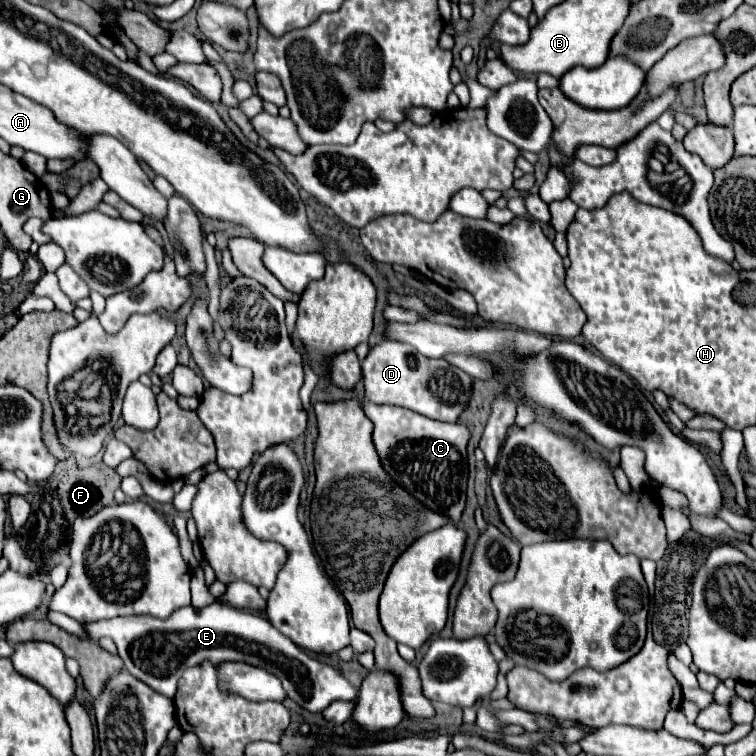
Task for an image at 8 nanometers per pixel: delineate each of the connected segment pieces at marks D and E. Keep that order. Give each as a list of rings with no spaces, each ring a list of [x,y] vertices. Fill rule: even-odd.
[[[390,340],[370,348],[368,356],[362,362],[362,376],[364,376],[366,400],[376,404],[392,404],[392,406],[408,408],[426,418],[448,424],[458,422],[460,414],[466,410],[470,402],[472,386],[474,386],[472,376],[448,364],[446,360],[428,358],[416,352],[408,344],[390,342]]]
[[[214,602],[198,612],[192,606],[184,606],[178,608],[168,620],[154,616],[124,616],[82,626],[84,634],[92,640],[100,640],[102,636],[112,638],[126,670],[168,698],[176,694],[176,682],[186,666],[196,666],[206,658],[212,662],[246,662],[272,672],[284,684],[288,698],[310,712],[322,712],[336,700],[356,700],[358,694],[340,670],[298,648],[292,640],[268,624],[264,616],[238,610],[222,602]]]

